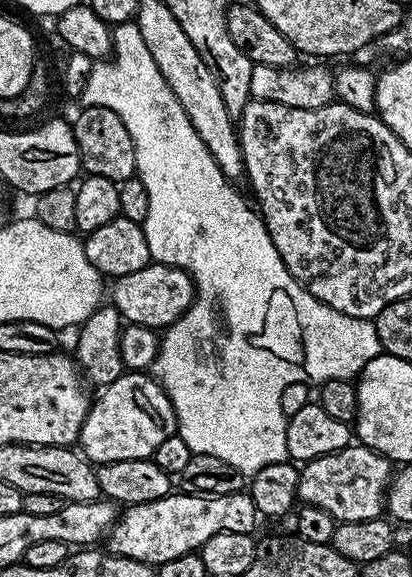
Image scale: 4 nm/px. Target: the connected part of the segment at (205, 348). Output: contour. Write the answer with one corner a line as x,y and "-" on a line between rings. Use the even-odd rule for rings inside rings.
137,23
113,25
112,35
114,51
109,58
95,63
82,91
81,103
88,108
107,108
120,114
120,122
124,122
124,126
128,126
128,134
132,134
132,142
136,150
136,162
138,163
136,175
138,179
144,182
144,190
148,190
148,202
150,203
148,218
141,226
148,238
151,261
159,264
171,264
185,270
194,279
197,303
199,305
201,303
214,304
214,320
190,320
191,318
186,318
180,324
182,332
166,330
160,336
160,347
158,356
154,360
152,375
158,381
158,385
166,391
172,402
174,413
178,419
176,435
184,438
184,442
188,442
188,450
193,455
212,454
223,462
228,462
228,466
236,466
236,470
240,470
243,474
259,472
264,470
264,466
272,466
276,462
287,462
286,421
288,418
280,406
280,394
284,394
284,386
324,380
348,380
357,377
363,366
372,358
380,355
376,326
373,320
352,318
348,314
340,314
340,310
332,310
324,302
316,299
299,280
292,278
288,266
280,258
280,254
268,234
265,220
252,207
251,201
249,199
246,201
234,189
237,187
227,180
226,175
220,170
220,166
216,166
216,158
212,158
212,154
208,154
208,146
204,146
204,142
200,142
200,134
196,134
192,122
188,122
188,114
184,114
184,106
180,106
176,94
172,94
168,82
164,82
164,74
160,74
160,66
156,66
156,62
152,62
152,54
148,54
148,46
144,46
144,38
140,38

